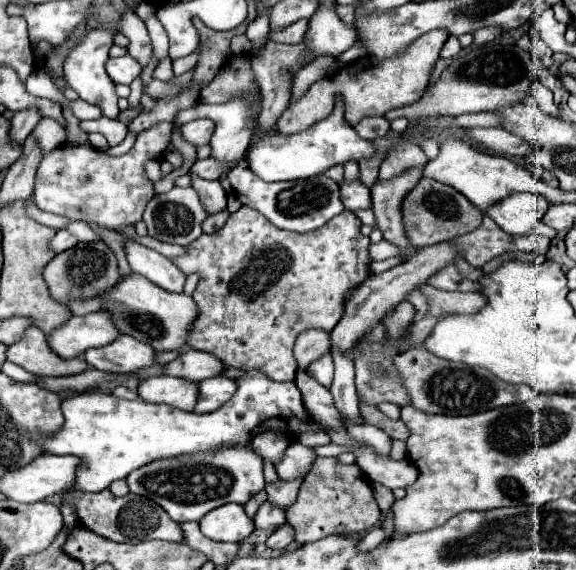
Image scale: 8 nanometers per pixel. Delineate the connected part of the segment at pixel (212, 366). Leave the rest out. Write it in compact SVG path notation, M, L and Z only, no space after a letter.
M192 349L182 353L178 359L166 363L162 369L164 375L190 379L194 383L208 377L216 377L220 375L220 371L222 371L222 363L214 355L208 355L204 351L192 351Z

